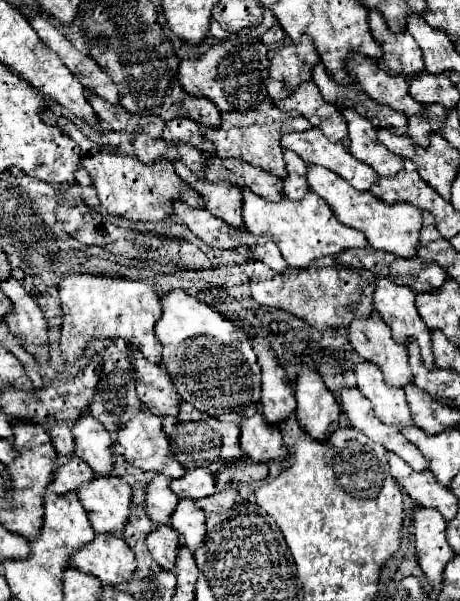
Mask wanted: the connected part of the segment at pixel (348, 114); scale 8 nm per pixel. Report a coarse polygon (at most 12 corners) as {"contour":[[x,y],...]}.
{"contour":[[339,108],[349,128],[349,152],[379,176],[403,168],[375,138],[375,128],[351,108]]}

